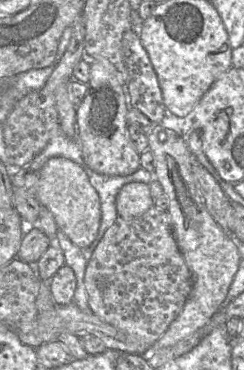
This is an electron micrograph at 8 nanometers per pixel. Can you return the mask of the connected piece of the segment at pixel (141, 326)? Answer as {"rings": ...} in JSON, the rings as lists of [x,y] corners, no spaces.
{"rings":[[[154,205],[133,219],[118,216],[88,260],[84,285],[95,315],[147,344],[156,342],[193,288],[193,276],[178,247],[168,210]]]}

